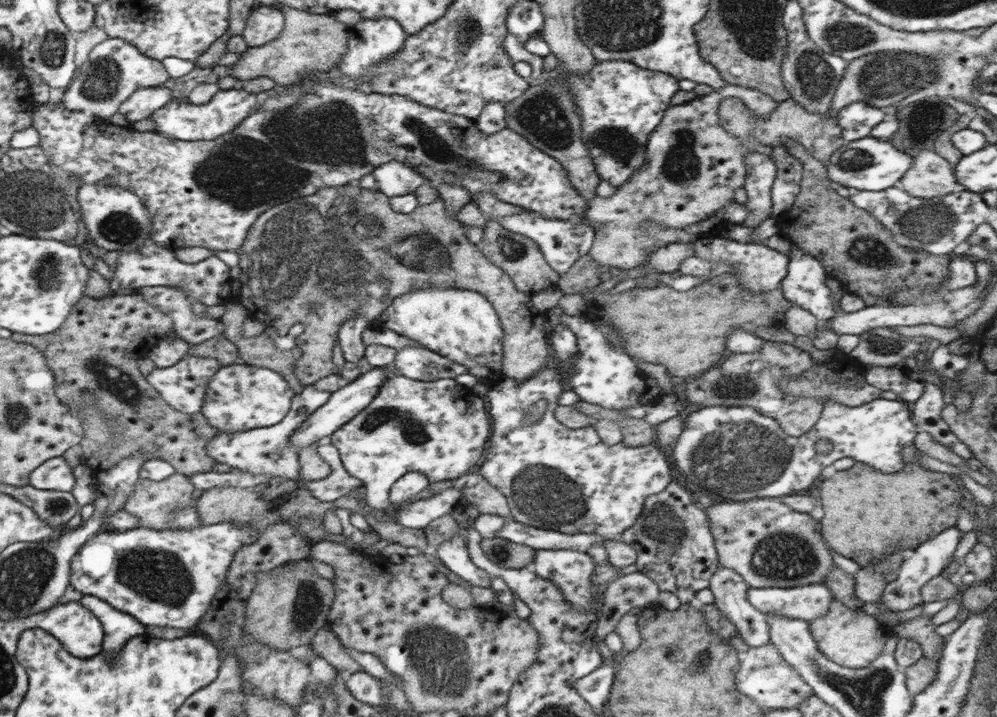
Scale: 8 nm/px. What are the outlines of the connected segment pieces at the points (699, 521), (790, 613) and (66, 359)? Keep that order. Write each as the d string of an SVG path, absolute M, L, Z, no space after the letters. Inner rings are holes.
M670 481L665 489L650 495L646 499L643 511L638 515L634 526L626 529L619 538L637 552L635 564L640 572L656 581L660 591L674 593L682 604L689 604L696 597L696 593L709 588L710 579L719 567L709 518L705 510L696 507L690 498L693 498L690 490L686 490L686 488L678 486L676 482Z
M824 583L796 588L749 588L747 593L747 600L764 614L808 622L827 616L834 599L837 597Z
M113 294L100 299L83 298L82 302L72 307L71 315L58 331L38 336L13 332L10 336L10 339L16 342L35 345L43 351L43 355L47 357L47 364L52 364L58 398L71 408L80 408L81 421L86 430L80 446L86 466L95 471L114 468L120 460L140 452L146 453L149 459L165 460L176 469L176 473L188 477L198 472L214 470L216 460L209 455L207 444L216 438L218 429L211 425L207 416L200 410L194 414L186 414L172 407L150 382L144 380L144 376L138 370L138 360L146 350L150 350L150 344L156 344L158 338L168 336L172 328L172 317L160 307L148 303L142 295ZM108 417L118 418L126 427L126 434L119 444L116 442L116 428L112 428L112 420L108 420Z

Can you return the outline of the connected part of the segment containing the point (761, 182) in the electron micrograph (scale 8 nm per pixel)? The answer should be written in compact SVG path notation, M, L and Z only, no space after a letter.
M754 152L744 158L747 172L745 186L748 193L744 203L748 216L744 226L756 228L761 221L771 216L771 191L777 174L777 166L771 156Z

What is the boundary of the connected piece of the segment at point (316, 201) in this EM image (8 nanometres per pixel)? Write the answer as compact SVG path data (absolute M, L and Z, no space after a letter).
M351 182L339 187L330 185L329 187L320 188L311 196L292 199L290 202L273 206L266 210L266 212L262 212L262 214L256 218L254 224L251 224L248 230L248 236L246 236L245 239L246 241L244 242L243 247L236 251L240 258L239 267L241 268L241 274L238 279L241 282L239 290L240 304L242 304L242 306L246 306L246 310L250 313L252 319L263 322L266 327L274 326L274 328L276 328L276 332L280 336L286 336L286 334L288 334L288 330L294 326L307 327L308 332L300 334L300 336L295 340L296 347L300 347L300 350L302 351L302 355L300 358L296 359L296 363L294 363L295 376L297 377L298 383L301 385L312 385L317 380L326 378L326 376L341 374L338 366L336 366L332 361L332 354L335 340L336 338L339 338L340 325L342 325L346 319L350 319L350 317L354 317L356 313L360 312L362 315L366 316L368 324L370 324L372 320L378 320L378 318L381 318L381 312L384 312L384 309L386 309L388 305L392 305L393 300L396 300L396 297L400 296L401 293L408 293L410 291L414 291L414 289L424 289L424 287L428 286L443 286L444 288L471 290L484 295L491 301L504 330L501 370L504 377L515 380L526 380L536 375L538 371L544 368L544 366L547 366L550 362L551 349L550 342L547 339L547 336L549 336L548 330L546 329L544 340L544 326L542 325L542 322L538 321L538 318L534 313L530 311L530 308L528 308L528 302L531 300L531 295L518 290L508 274L506 274L500 267L491 264L487 259L485 259L480 248L477 248L476 245L473 245L468 241L466 235L464 235L460 221L458 221L458 219L452 219L450 215L446 215L446 203L444 203L444 199L442 199L442 197L434 200L433 203L419 205L418 208L414 209L408 215L402 215L394 212L388 198L376 189L365 190L357 183Z

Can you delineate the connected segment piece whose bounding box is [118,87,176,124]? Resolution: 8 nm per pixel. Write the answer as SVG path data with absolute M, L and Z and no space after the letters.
M140 88L123 104L120 104L119 113L126 118L130 124L142 121L156 113L164 104L175 97L175 91L169 88Z

